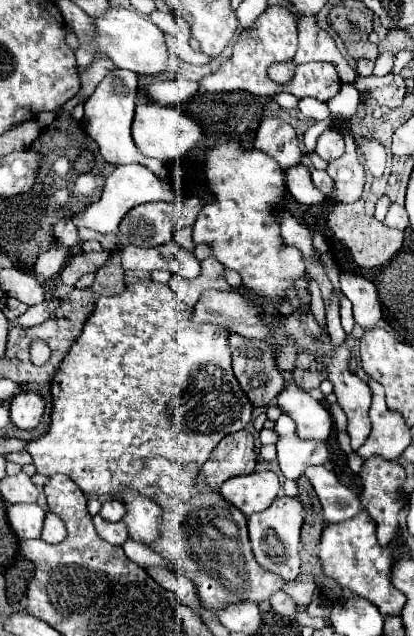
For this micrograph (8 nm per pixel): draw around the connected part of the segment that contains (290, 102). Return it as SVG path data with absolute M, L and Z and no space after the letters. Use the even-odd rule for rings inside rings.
M275 93L275 95L271 95L271 99L279 105L279 107L283 107L283 109L297 109L297 97L295 95L291 95L291 93Z

